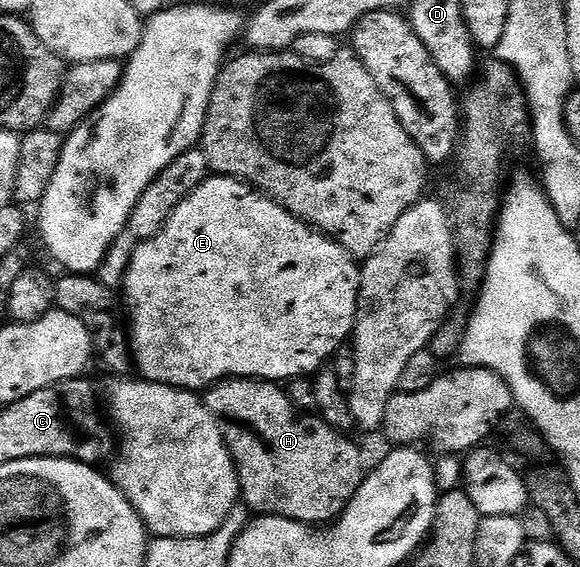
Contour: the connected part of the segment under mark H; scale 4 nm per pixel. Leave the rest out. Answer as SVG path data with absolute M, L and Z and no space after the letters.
M224 378L210 387L202 395L202 400L219 421L239 473L239 492L248 511L259 516L272 514L308 524L330 524L342 515L357 488L361 488L365 469L358 444L347 438L351 436L323 421L322 417L301 412L291 403L282 385L257 378Z

